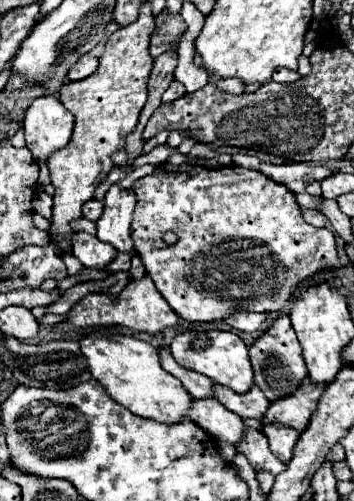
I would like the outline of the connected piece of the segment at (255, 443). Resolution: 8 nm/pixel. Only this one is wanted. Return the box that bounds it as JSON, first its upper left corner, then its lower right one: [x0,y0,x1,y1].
[236,428,286,476]

